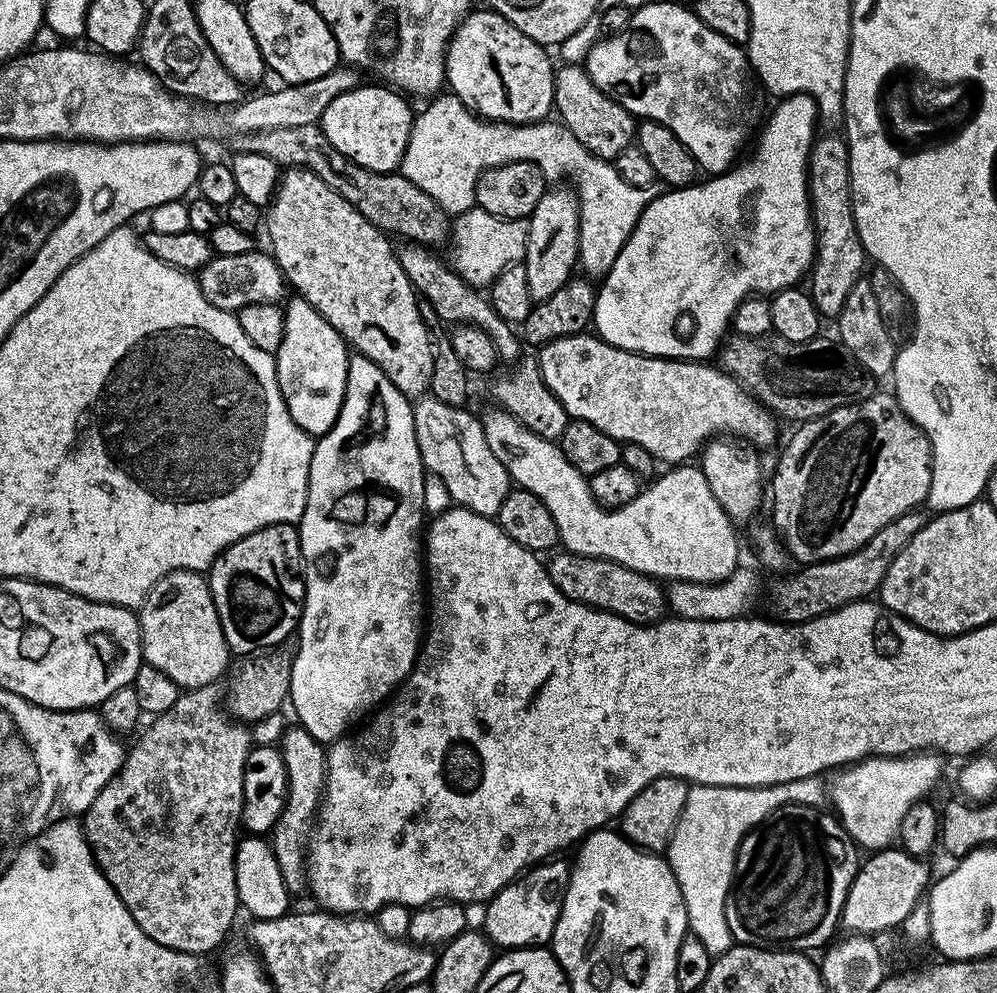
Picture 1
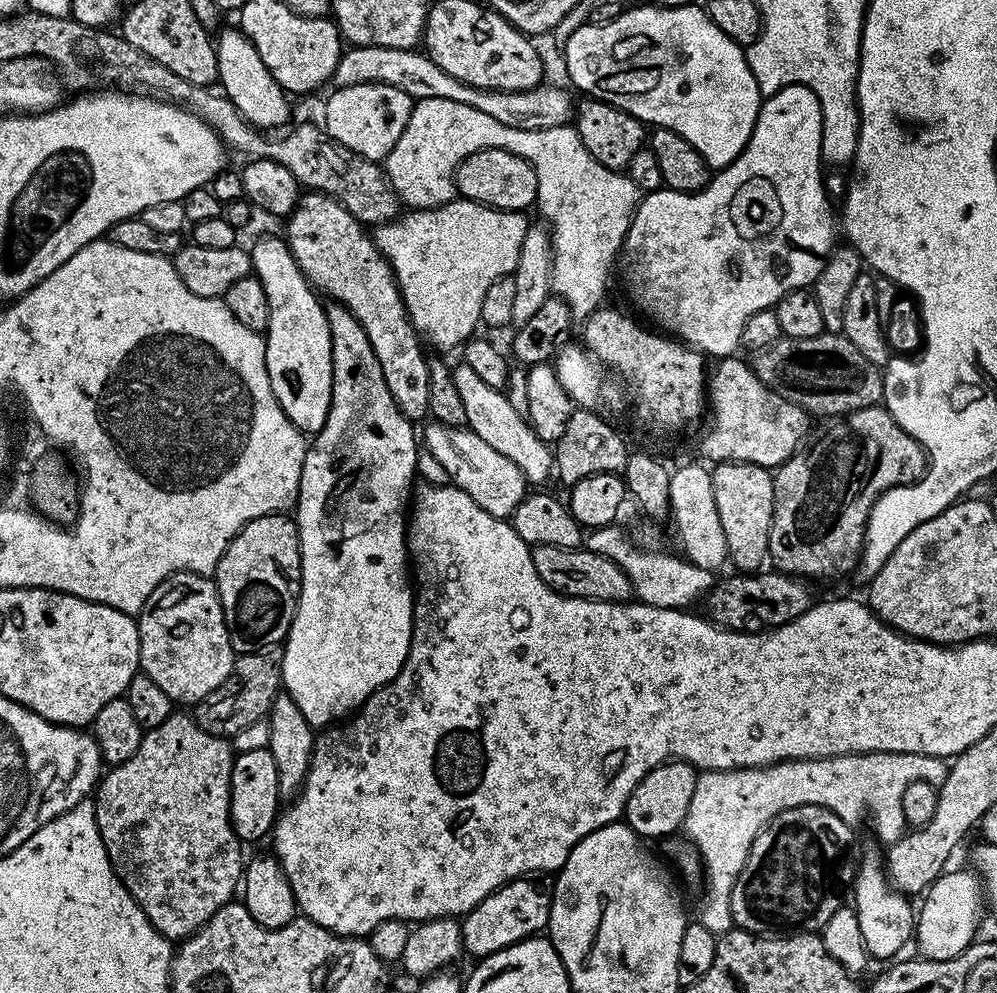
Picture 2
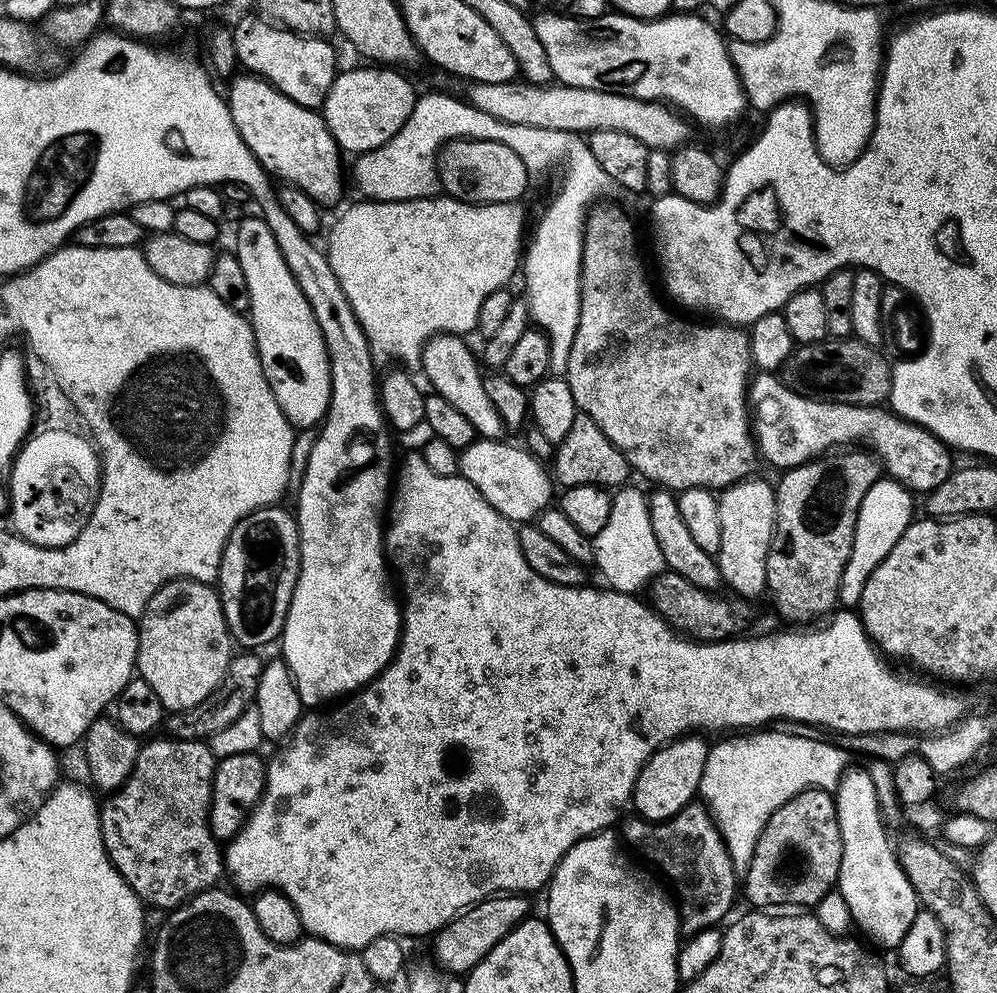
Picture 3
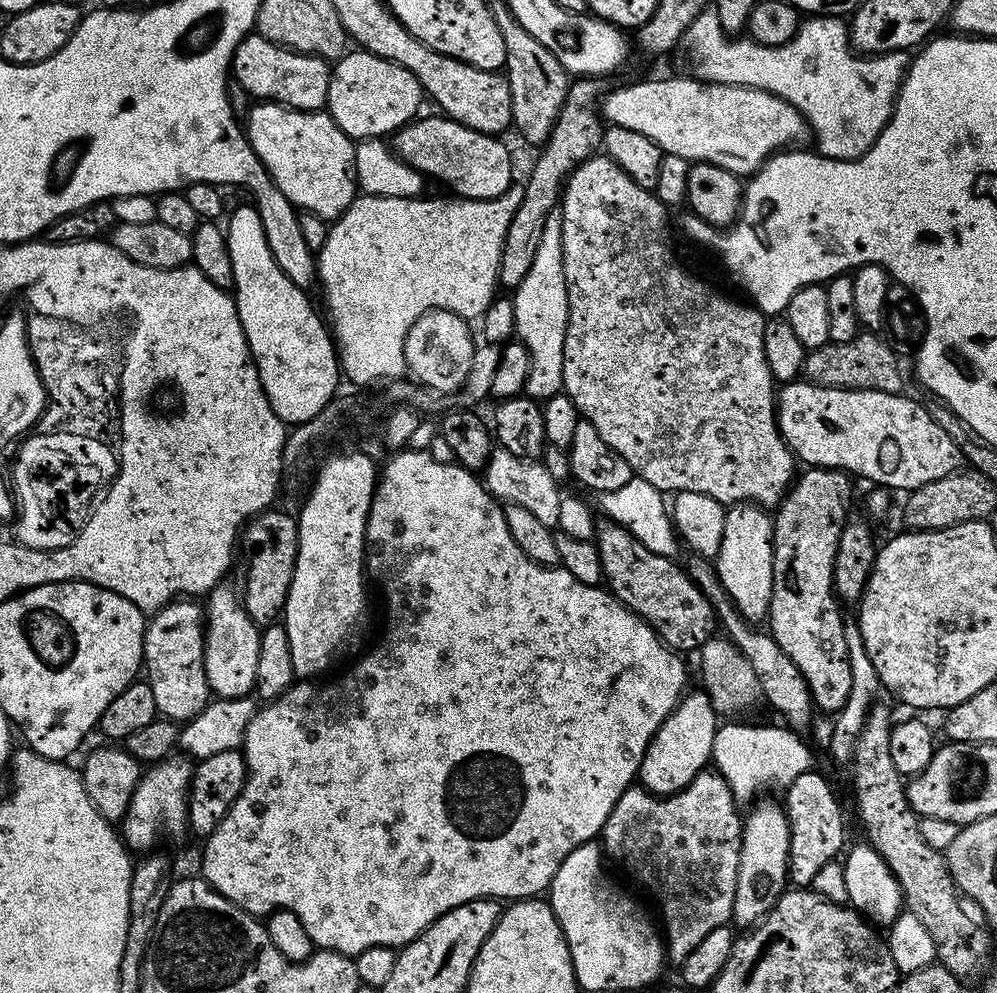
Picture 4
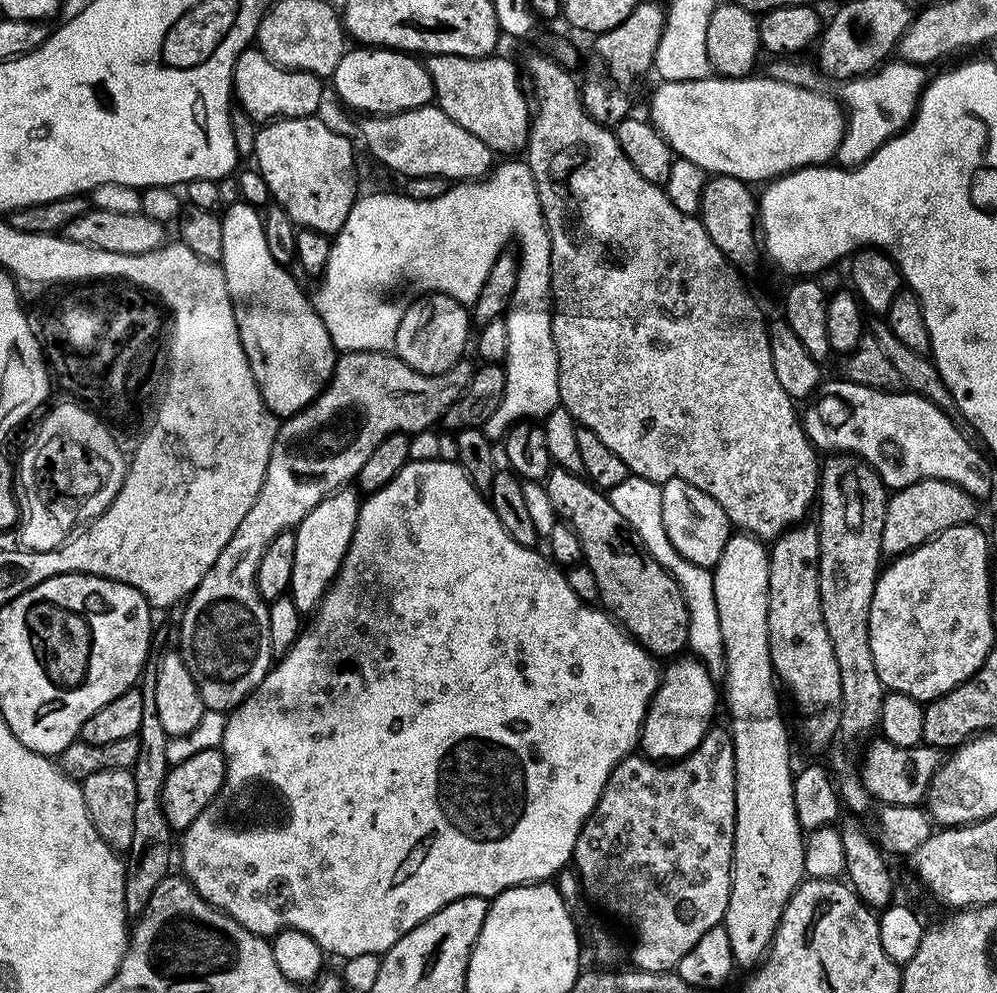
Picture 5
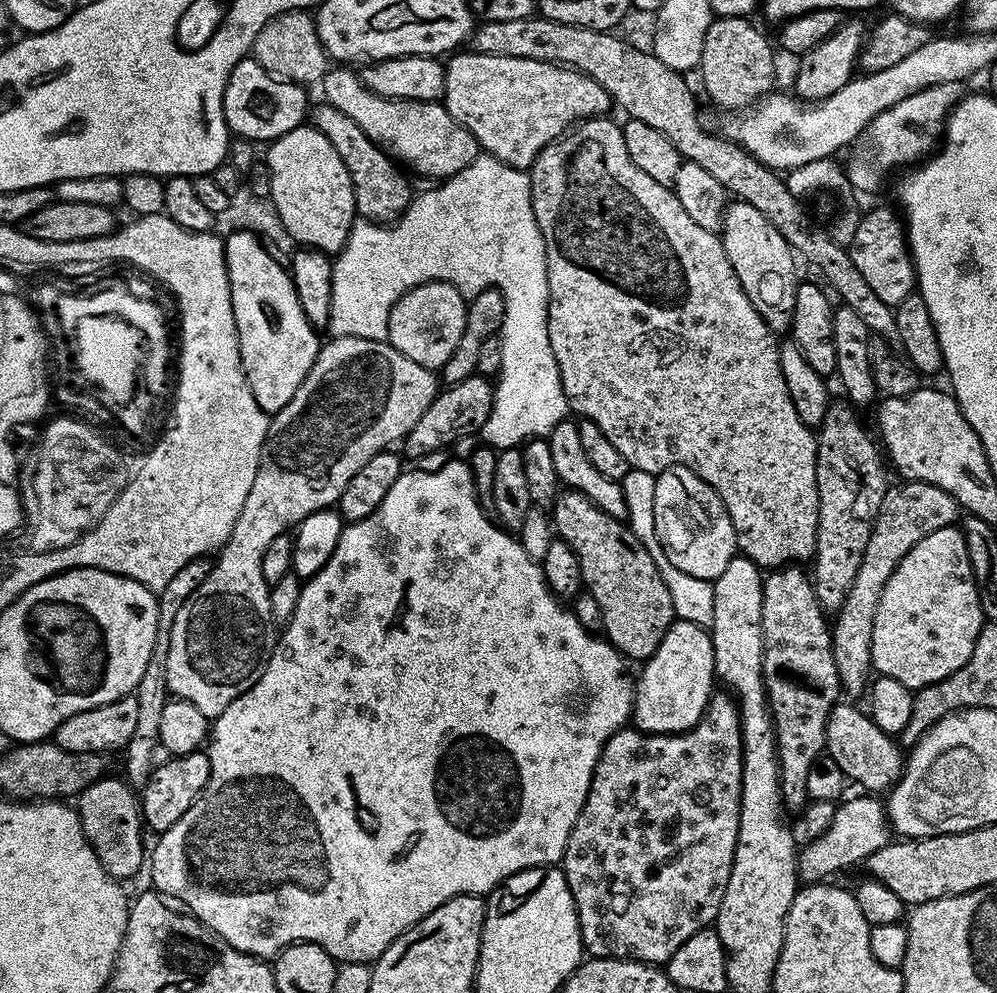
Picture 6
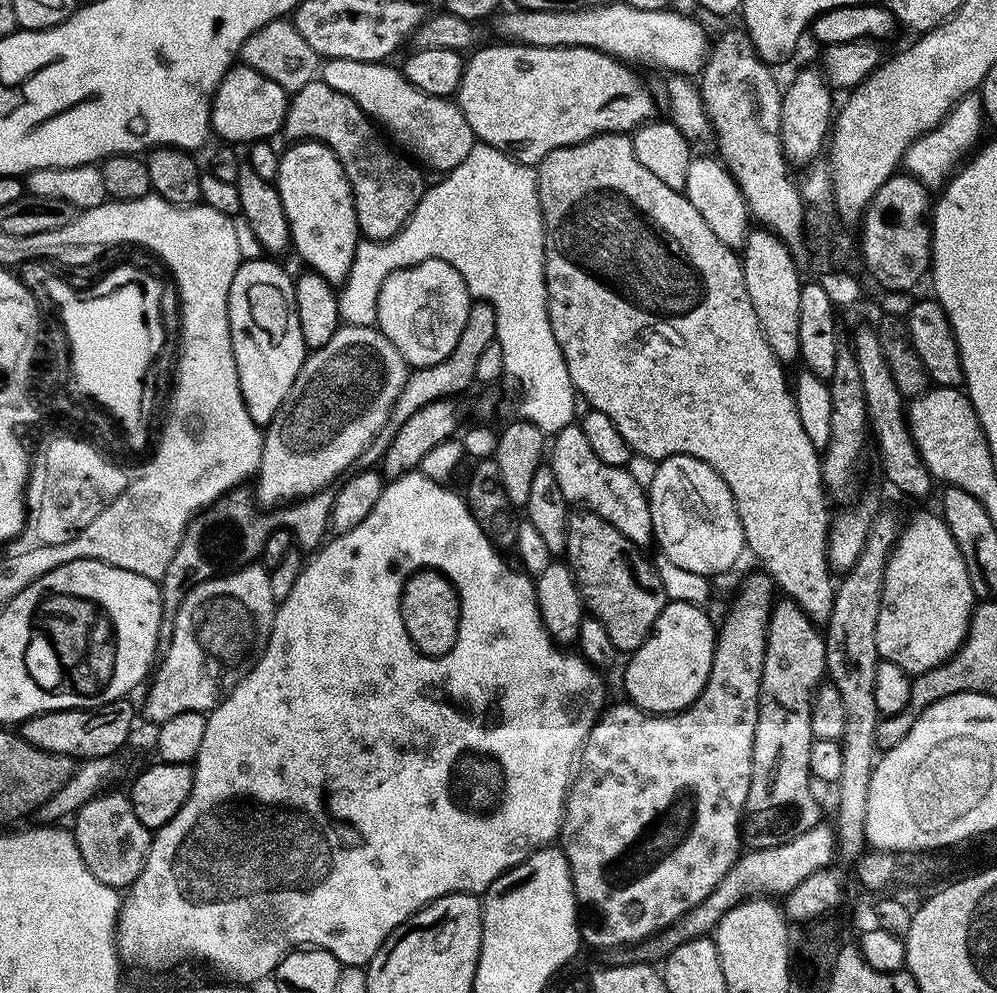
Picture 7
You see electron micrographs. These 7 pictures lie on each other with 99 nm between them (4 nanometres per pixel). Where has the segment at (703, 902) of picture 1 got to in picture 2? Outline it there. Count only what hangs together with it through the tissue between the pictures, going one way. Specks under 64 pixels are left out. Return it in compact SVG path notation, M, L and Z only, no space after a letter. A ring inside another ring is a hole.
M855 752L854 754L846 754L845 756L831 756L830 758L822 758L821 760L784 760L781 764L768 764L765 768L731 768L725 772L705 772L701 771L696 777L696 785L694 786L694 798L690 798L690 810L684 819L683 831L686 833L687 839L692 841L692 845L698 850L700 860L704 864L704 880L708 884L708 893L704 896L704 905L700 908L699 923L706 926L706 930L717 934L732 931L734 925L732 922L732 911L730 910L730 894L734 890L734 882L738 878L738 874L742 874L742 866L746 866L746 858L750 854L750 846L754 846L754 838L758 838L758 834L766 827L769 822L778 814L782 814L786 810L790 810L794 806L822 806L826 810L830 810L834 814L838 814L838 818L842 818L842 822L858 826L864 818L864 808L872 811L872 816L876 819L876 836L881 840L884 846L898 842L906 834L906 825L904 815L902 814L902 790L906 790L906 786L910 786L910 782L930 782L930 786L940 789L946 782L950 764L945 757L927 756L926 754L906 754L905 752Z

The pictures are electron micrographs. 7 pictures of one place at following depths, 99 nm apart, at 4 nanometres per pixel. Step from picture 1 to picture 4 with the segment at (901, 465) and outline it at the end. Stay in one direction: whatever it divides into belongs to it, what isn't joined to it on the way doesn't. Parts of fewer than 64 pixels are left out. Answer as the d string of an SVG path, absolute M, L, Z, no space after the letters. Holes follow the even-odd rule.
M809 467L795 477L787 496L774 512L774 578L766 628L774 642L782 646L782 654L806 678L817 709L828 704L828 676L848 678L851 674L843 634L846 620L840 617L842 604L832 586L838 538L850 516L847 500L852 496L851 482L843 471Z

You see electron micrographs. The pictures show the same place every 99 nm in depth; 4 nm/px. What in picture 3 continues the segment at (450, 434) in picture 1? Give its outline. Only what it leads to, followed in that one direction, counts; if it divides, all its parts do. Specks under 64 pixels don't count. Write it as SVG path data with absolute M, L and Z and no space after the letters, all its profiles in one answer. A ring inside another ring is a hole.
M477 438L459 453L459 475L471 482L480 491L482 498L486 498L486 502L490 502L490 506L494 506L494 510L498 510L498 514L502 514L507 520L535 521L553 503L553 481L546 468L544 473L543 466L532 457L535 455L529 449L523 446L515 448L512 444L504 443L503 439Z

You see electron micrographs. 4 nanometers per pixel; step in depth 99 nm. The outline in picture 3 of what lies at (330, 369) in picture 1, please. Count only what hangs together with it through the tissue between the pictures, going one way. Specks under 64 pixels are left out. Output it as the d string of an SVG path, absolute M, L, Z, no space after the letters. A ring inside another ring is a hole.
M248 214L240 220L236 229L236 260L242 262L242 274L246 274L246 290L250 290L250 306L246 316L252 326L252 337L256 340L256 352L260 355L264 377L282 414L293 429L315 429L328 415L328 403L332 397L332 379L322 330L318 330L314 310L310 310L306 294L298 290L298 282L294 282L294 274L290 274L286 258L282 258L282 250L278 250L278 242L268 223L259 215Z

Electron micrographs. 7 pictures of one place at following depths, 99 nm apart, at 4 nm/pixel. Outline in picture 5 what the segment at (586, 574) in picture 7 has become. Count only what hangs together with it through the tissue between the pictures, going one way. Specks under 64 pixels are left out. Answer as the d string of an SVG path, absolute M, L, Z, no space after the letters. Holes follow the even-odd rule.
M553 466L543 480L546 494L550 494L550 506L554 506L557 517L568 524L576 534L582 546L582 560L590 570L594 570L594 579L598 581L600 591L599 603L603 605L609 616L631 636L636 643L643 646L650 655L657 658L676 658L680 651L688 648L688 631L690 618L686 610L686 602L682 598L682 590L678 582L654 557L648 553L642 538L618 514L614 502L610 502L607 491L601 490L579 472L571 472L559 466Z

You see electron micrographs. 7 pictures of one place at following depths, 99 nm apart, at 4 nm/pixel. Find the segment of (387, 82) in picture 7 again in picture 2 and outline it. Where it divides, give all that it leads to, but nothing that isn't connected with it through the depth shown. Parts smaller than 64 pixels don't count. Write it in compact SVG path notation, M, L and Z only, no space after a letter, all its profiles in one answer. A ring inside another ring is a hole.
M483 148L466 157L454 173L457 193L465 200L488 204L504 212L524 212L536 203L538 178L532 164L518 154L510 154L501 148Z

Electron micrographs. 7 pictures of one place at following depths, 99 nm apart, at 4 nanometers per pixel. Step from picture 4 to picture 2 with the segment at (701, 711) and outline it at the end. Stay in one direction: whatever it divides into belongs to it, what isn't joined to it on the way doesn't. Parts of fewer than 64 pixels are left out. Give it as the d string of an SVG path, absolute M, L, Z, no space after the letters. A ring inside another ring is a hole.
M671 759L652 768L644 775L642 782L634 786L624 807L623 823L633 828L641 838L647 836L668 838L679 833L684 827L684 819L690 810L690 798L694 798L697 775L697 769L685 760Z

